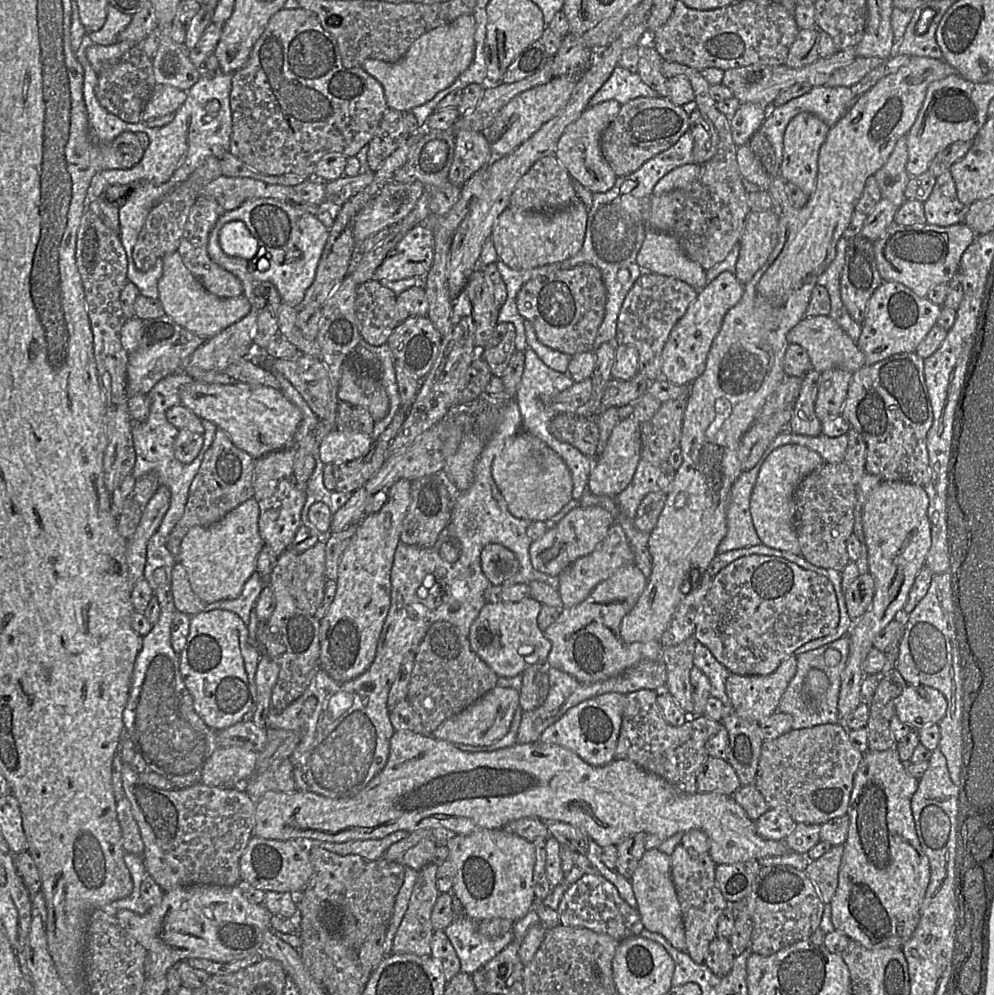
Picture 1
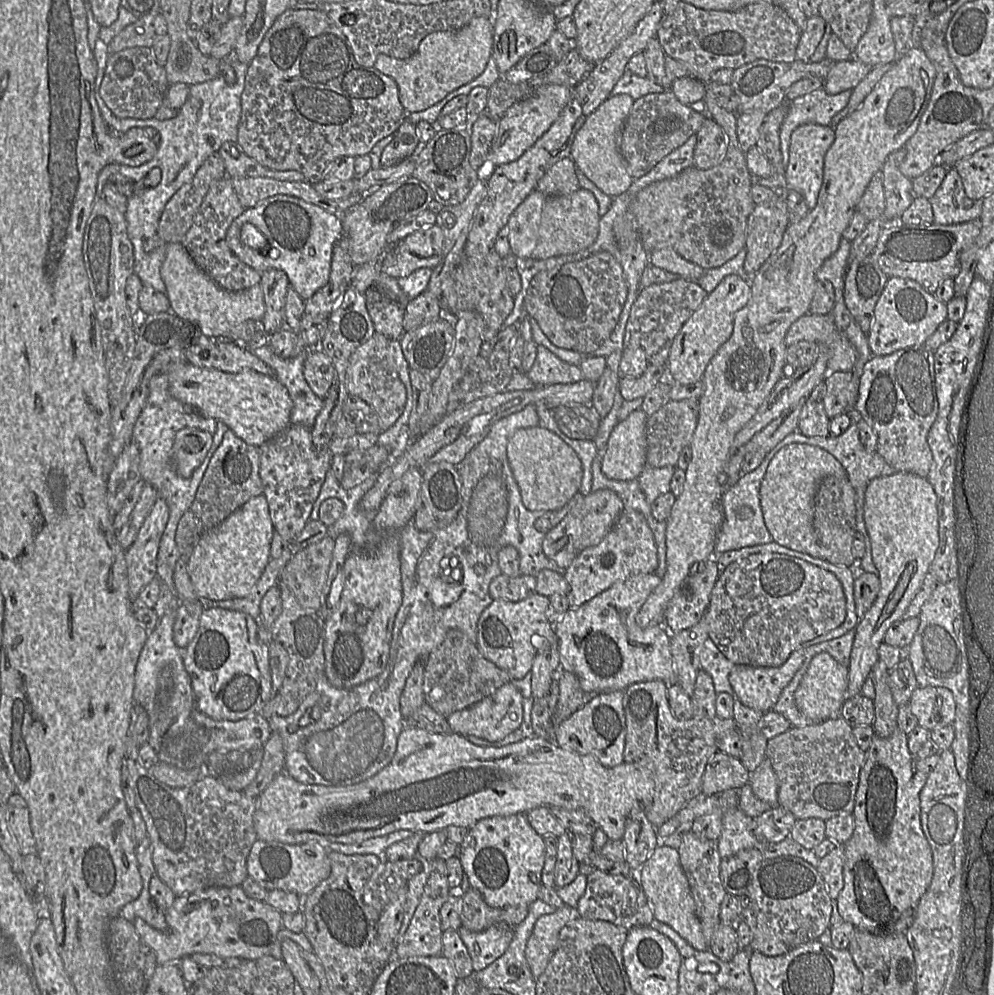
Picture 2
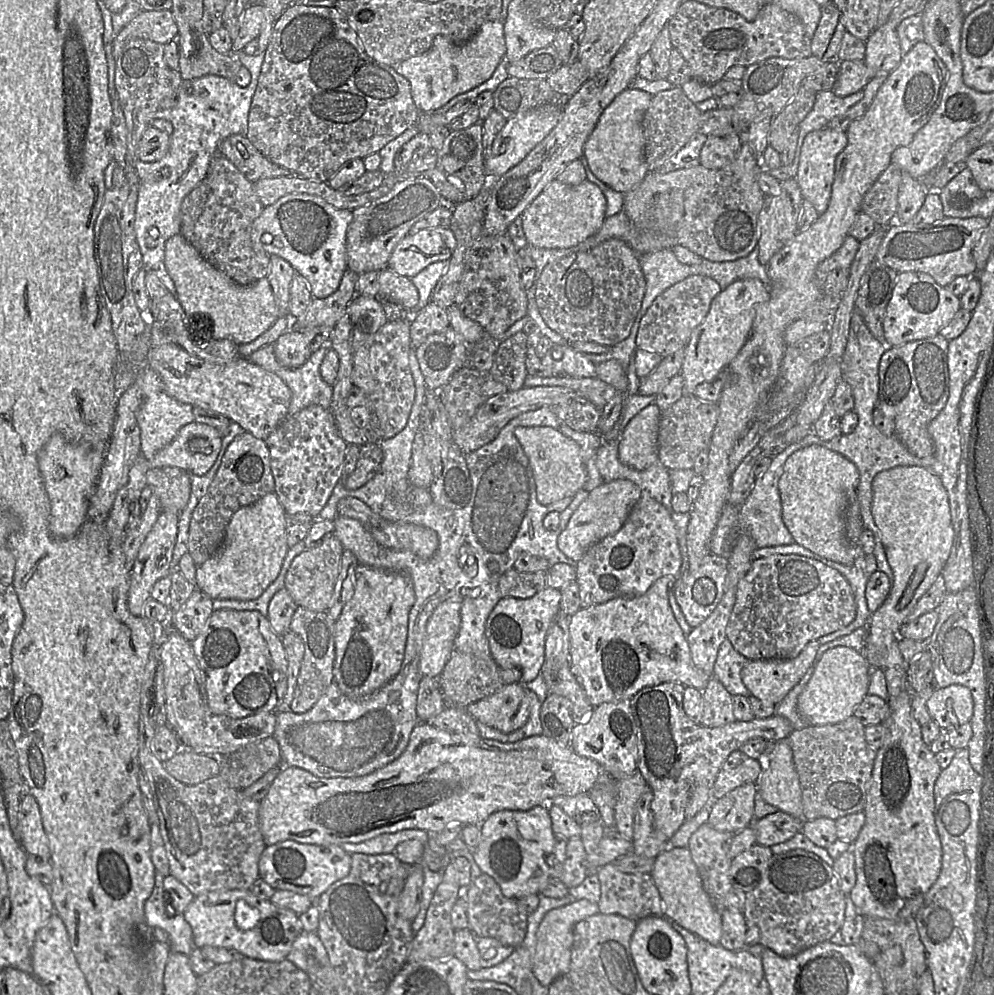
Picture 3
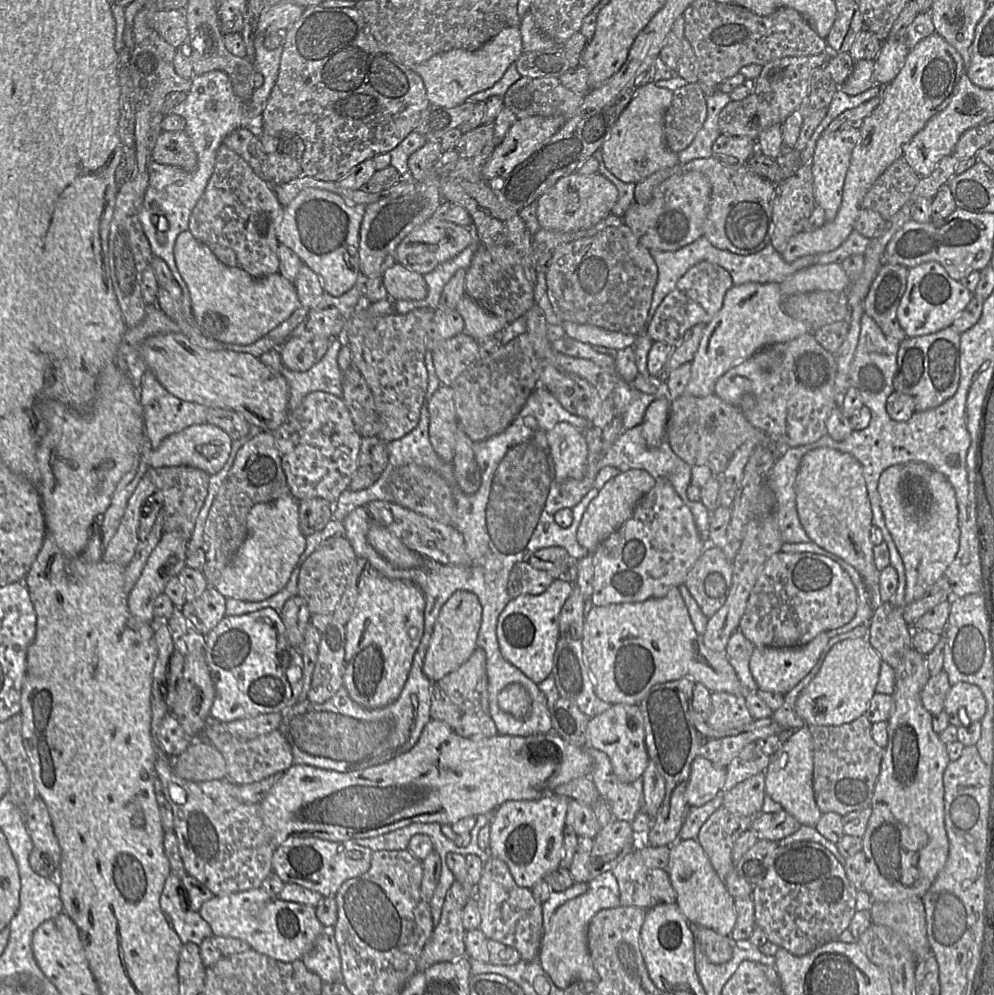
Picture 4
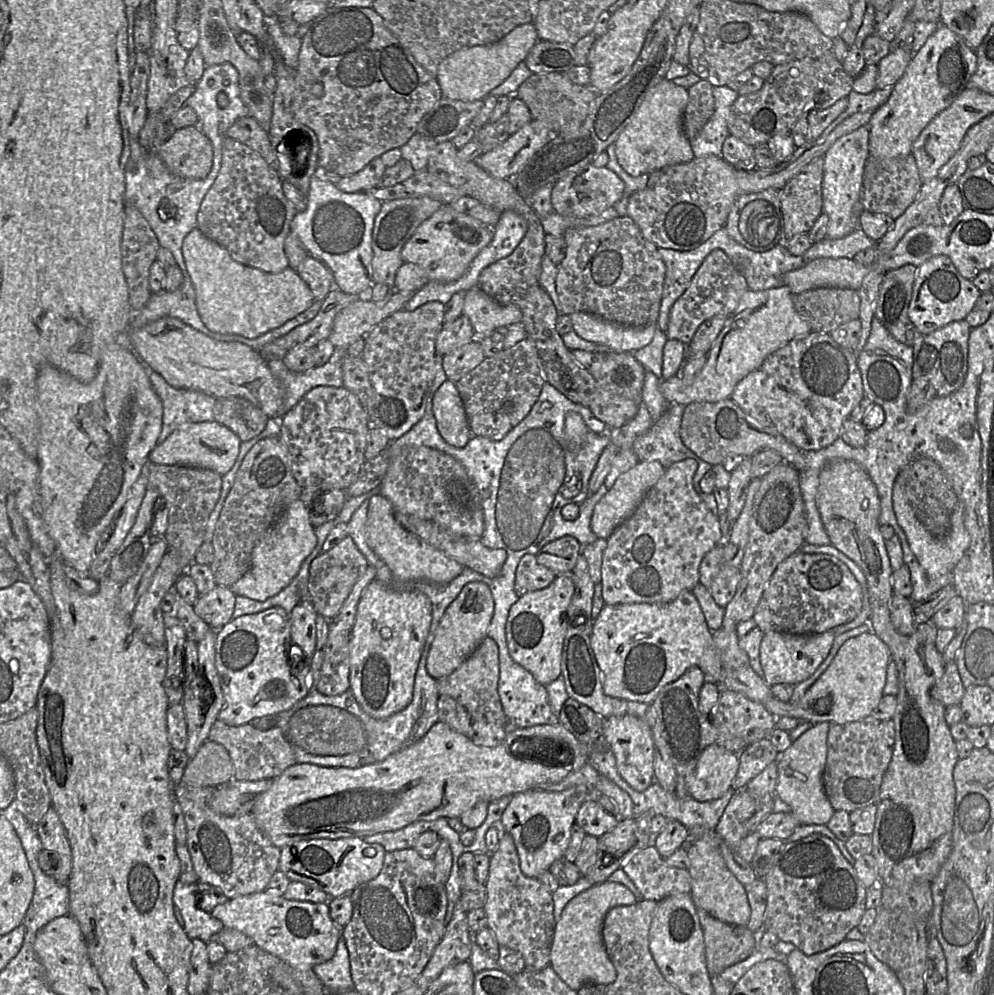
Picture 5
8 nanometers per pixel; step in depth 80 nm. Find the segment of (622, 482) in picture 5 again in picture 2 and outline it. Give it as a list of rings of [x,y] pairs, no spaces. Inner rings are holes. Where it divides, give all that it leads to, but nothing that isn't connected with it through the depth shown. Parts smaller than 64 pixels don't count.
[[[608,489],[591,491],[584,495],[560,523],[545,533],[542,544],[544,554],[564,572],[582,551],[600,543],[610,532],[622,511],[623,502],[615,492]]]

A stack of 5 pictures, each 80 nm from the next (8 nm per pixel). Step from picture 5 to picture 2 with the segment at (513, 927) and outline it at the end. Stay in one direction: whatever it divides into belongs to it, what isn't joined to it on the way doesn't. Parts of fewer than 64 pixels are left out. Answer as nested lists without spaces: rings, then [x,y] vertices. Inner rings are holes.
[[[464,890],[461,911],[463,927],[474,932],[481,932],[491,926],[499,925],[502,923],[499,921],[502,911],[502,908],[489,906],[477,890]]]

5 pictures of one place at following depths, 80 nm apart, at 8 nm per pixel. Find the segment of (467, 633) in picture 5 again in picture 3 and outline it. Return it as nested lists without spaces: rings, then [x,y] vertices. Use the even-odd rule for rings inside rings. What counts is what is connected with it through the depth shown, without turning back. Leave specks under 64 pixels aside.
[[[443,601],[429,619],[418,667],[422,675],[437,677],[455,649],[461,623],[461,603]]]

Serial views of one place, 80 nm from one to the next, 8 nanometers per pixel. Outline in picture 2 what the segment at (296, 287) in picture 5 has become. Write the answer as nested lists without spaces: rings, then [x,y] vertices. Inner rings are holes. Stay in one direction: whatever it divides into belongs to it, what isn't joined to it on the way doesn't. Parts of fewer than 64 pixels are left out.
[[[181,242],[166,245],[161,278],[165,284],[170,311],[190,326],[192,345],[206,341],[207,338],[229,336],[234,328],[246,320],[260,323],[265,314],[264,295],[259,284],[239,292],[220,288],[195,264]]]

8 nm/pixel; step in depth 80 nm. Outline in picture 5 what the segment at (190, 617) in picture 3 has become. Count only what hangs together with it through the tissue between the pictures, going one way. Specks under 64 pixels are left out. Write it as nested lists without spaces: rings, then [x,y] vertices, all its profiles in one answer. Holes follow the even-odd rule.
[[[215,585],[212,590],[199,596],[193,609],[211,629],[219,630],[233,619],[235,602],[236,595],[229,587]]]

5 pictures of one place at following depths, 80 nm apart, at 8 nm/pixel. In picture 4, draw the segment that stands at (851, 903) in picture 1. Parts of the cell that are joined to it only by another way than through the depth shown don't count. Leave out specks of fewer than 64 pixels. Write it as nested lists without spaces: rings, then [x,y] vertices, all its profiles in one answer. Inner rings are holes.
[[[912,637],[901,655],[900,664],[894,669],[895,687],[891,694],[893,708],[887,720],[888,741],[884,747],[881,770],[877,777],[871,802],[872,813],[862,838],[861,852],[866,858],[866,872],[859,890],[869,895],[873,902],[900,902],[922,898],[944,867],[949,842],[944,821],[943,774],[951,762],[946,744],[933,730],[933,716],[921,701],[921,691],[931,678],[926,655],[912,646]]]

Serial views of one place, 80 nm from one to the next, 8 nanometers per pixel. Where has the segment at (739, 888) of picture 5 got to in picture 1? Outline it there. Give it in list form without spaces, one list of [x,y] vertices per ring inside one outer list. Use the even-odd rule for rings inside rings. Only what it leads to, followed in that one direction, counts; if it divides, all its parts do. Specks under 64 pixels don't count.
[[[657,848],[647,850],[631,878],[644,929],[662,935],[672,947],[685,951],[685,930],[680,903],[671,877],[671,856]]]

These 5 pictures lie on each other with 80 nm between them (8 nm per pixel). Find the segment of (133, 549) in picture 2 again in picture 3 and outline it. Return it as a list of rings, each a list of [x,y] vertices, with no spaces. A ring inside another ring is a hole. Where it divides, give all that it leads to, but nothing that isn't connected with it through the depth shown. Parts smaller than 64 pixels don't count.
[[[161,511],[160,515],[141,545],[137,558],[133,564],[130,586],[128,591],[128,609],[137,617],[143,617],[144,605],[151,599],[151,591],[155,583],[165,577],[170,577],[174,569],[172,558],[178,536],[178,515],[172,512]]]

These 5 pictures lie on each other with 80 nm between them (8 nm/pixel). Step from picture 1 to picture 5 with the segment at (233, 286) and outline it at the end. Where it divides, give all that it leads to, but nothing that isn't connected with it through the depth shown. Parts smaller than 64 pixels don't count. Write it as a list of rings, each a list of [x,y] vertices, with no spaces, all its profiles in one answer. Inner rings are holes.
[[[229,137],[222,143],[219,174],[205,195],[197,214],[197,229],[224,247],[236,262],[266,273],[288,268],[284,240],[298,211],[286,198],[283,179],[263,157]]]

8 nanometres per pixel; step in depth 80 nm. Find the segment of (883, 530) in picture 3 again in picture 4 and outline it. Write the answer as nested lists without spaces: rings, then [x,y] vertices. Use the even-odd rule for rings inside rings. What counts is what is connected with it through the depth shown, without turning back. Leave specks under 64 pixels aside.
[[[908,462],[887,468],[881,473],[878,480],[877,491],[879,496],[896,495],[897,489],[902,488],[904,482],[909,478],[918,479],[920,482],[919,485],[915,486],[915,498],[916,503],[924,507],[925,511],[920,520],[913,516],[912,521],[915,526],[900,527],[897,533],[889,531],[904,566],[905,592],[902,605],[904,607],[922,597],[944,575],[946,568],[958,552],[960,538],[958,506],[954,488],[942,474],[936,472],[930,466],[919,462]]]

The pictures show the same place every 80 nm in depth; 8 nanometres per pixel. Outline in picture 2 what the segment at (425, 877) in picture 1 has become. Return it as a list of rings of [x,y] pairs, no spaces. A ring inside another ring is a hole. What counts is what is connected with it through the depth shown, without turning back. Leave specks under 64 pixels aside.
[[[435,859],[431,871],[424,886],[419,904],[410,920],[409,926],[396,945],[396,957],[442,956],[442,934],[440,909],[450,897],[450,888],[446,877],[446,861]]]

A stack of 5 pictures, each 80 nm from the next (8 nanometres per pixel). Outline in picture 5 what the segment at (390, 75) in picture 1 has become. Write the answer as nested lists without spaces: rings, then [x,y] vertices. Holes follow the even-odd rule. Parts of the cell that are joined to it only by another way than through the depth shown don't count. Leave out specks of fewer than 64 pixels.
[[[531,22],[514,28],[498,42],[464,48],[450,54],[439,64],[435,76],[442,97],[465,102],[483,101],[491,90],[503,83],[512,71],[524,62],[538,40],[536,28]]]

